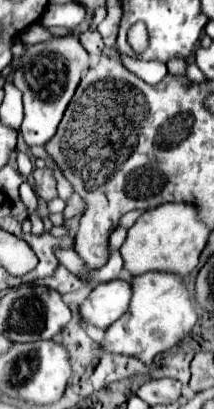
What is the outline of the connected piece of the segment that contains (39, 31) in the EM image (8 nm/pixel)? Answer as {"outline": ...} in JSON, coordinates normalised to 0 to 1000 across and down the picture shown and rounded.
{"outline":[[[159,56],[159,61],[140,61],[131,71],[112,71],[103,81],[93,81],[93,95],[121,105],[121,110],[159,110],[159,105],[187,105],[187,100],[224,100],[243,86],[206,71],[206,66],[187,66],[178,56]]]}

